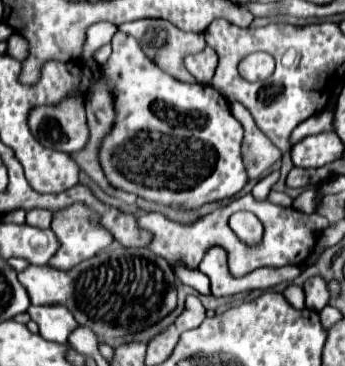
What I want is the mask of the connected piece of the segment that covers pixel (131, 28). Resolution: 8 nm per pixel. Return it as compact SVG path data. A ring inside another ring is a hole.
M139 19L139 21L131 21L131 23L125 23L123 27L119 27L119 31L133 35L139 41L141 49L145 51L145 55L149 59L153 59L165 73L171 73L173 77L177 77L181 81L195 81L193 75L185 69L183 61L185 61L187 55L203 51L203 47L205 47L203 33L185 33L185 31L177 29L175 25L171 25L169 21L163 21L163 19Z

